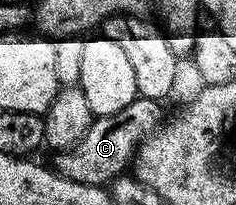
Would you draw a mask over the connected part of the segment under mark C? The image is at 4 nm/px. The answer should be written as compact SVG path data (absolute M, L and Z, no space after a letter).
M138 97L131 105L127 105L127 109L119 109L119 113L96 116L87 133L83 133L77 144L52 156L54 158L52 166L57 174L67 181L75 181L88 187L104 188L116 177L126 174L134 155L137 154L137 146L162 122L161 107L162 104L156 99Z

